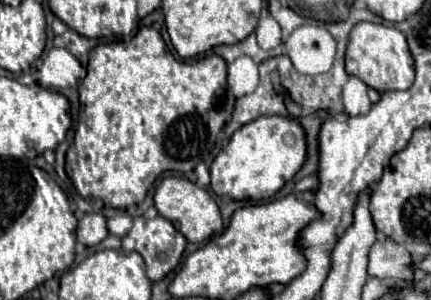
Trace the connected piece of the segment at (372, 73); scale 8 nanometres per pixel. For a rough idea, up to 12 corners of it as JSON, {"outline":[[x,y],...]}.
{"outline":[[357,23],[345,71],[379,93],[407,89],[415,65],[395,27]]}

